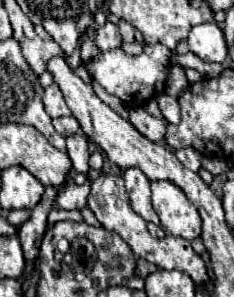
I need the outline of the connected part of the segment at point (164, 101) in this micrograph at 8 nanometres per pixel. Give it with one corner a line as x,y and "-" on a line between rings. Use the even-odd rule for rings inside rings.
160,94
158,96
158,108
162,112
162,116
170,122
170,124
178,124
180,122
180,106
178,100
168,96
168,94

